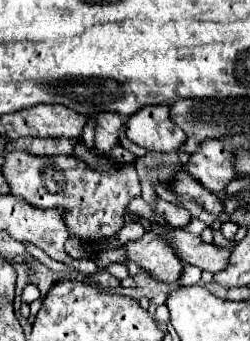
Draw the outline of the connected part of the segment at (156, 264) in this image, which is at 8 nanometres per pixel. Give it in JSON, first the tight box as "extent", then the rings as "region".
{"extent":[125,230,181,282],"region":[[[147,230],[141,240],[125,242],[127,260],[135,262],[141,270],[151,274],[159,282],[177,282],[181,276],[181,260],[173,254],[173,250],[161,240],[159,234]]]}

